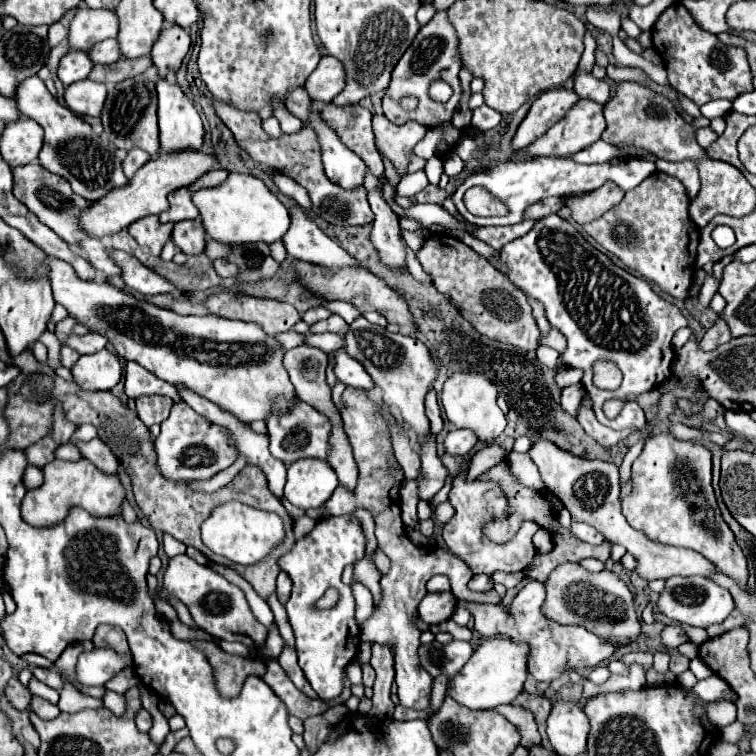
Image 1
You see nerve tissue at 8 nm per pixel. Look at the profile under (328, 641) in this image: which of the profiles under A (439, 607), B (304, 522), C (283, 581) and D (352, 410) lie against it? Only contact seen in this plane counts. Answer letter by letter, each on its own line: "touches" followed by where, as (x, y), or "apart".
A: apart
B: touches (307, 532)
C: touches (291, 582)
D: touches (340, 514)

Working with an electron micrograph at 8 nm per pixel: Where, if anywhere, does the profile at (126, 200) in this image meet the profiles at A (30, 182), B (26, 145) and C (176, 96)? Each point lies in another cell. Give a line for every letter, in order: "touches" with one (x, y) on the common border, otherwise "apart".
A: touches (81, 222)
B: apart
C: touches (180, 150)

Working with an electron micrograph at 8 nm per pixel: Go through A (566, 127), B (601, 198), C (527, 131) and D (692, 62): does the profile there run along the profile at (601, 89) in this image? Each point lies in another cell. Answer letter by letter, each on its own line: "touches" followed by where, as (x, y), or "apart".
A: touches (593, 100)
B: apart
C: touches (577, 93)
D: apart

